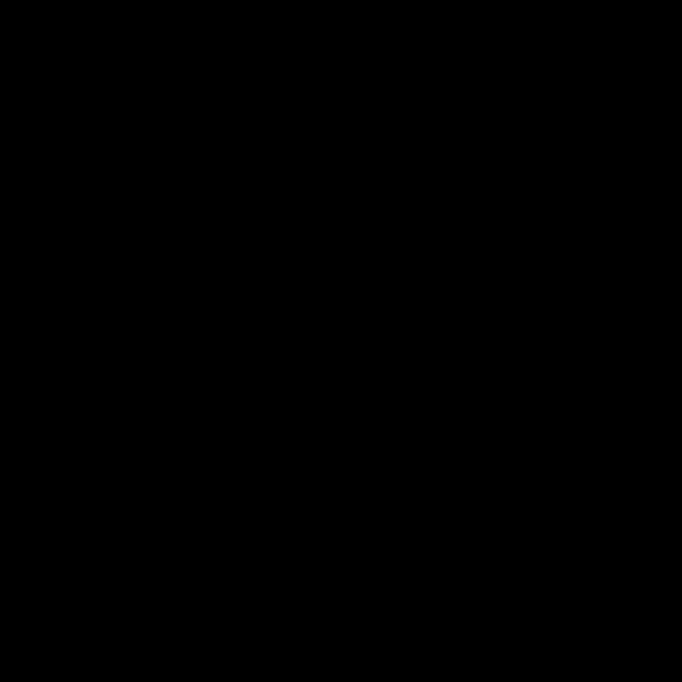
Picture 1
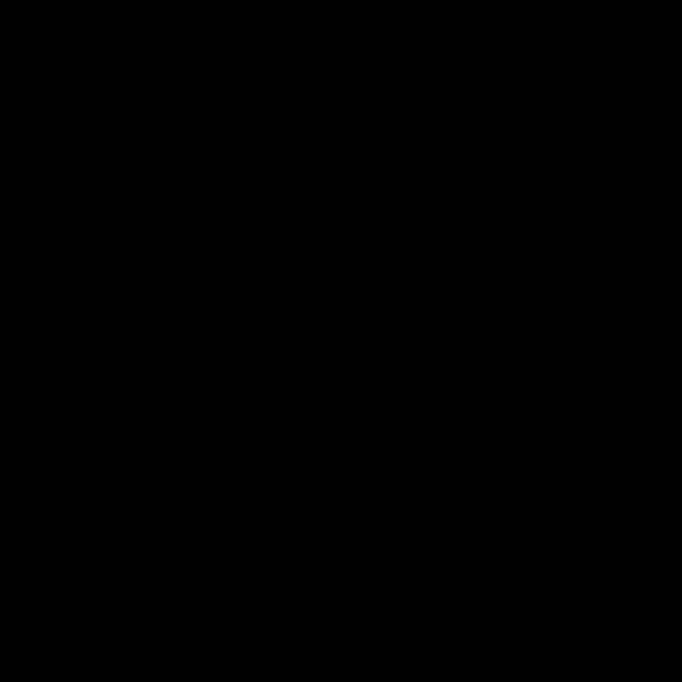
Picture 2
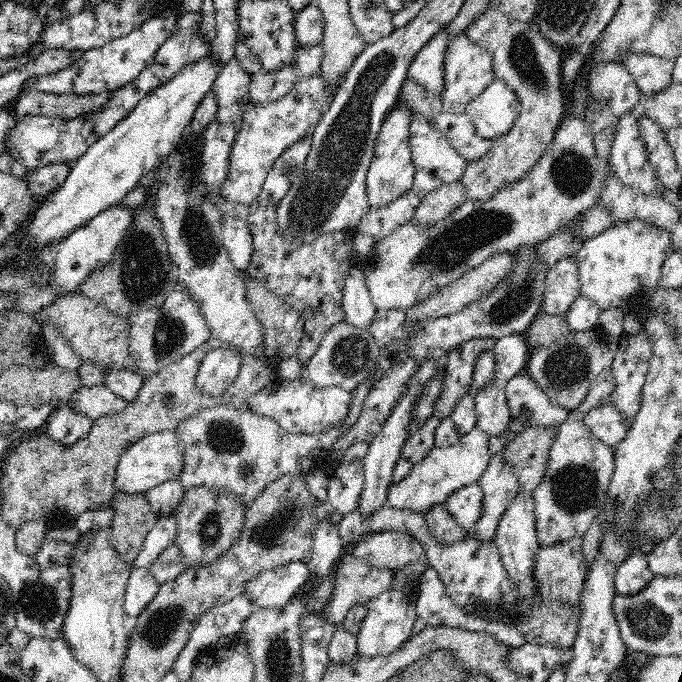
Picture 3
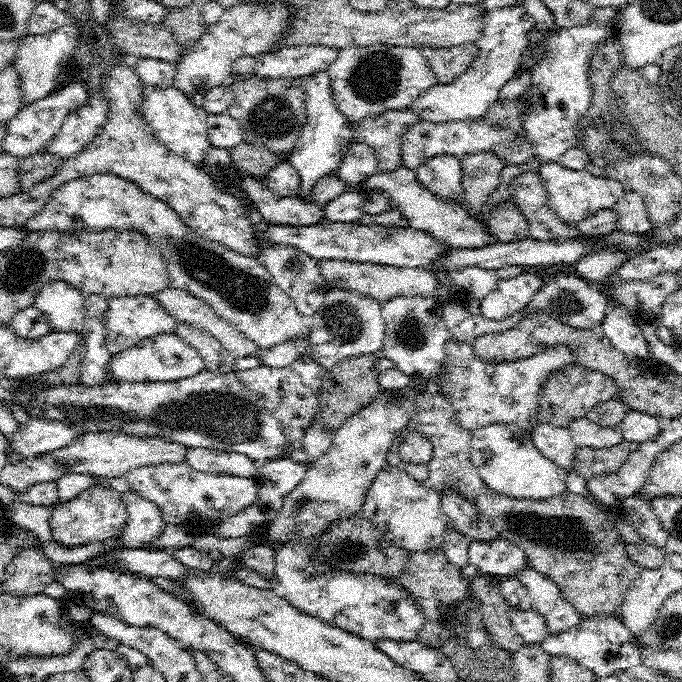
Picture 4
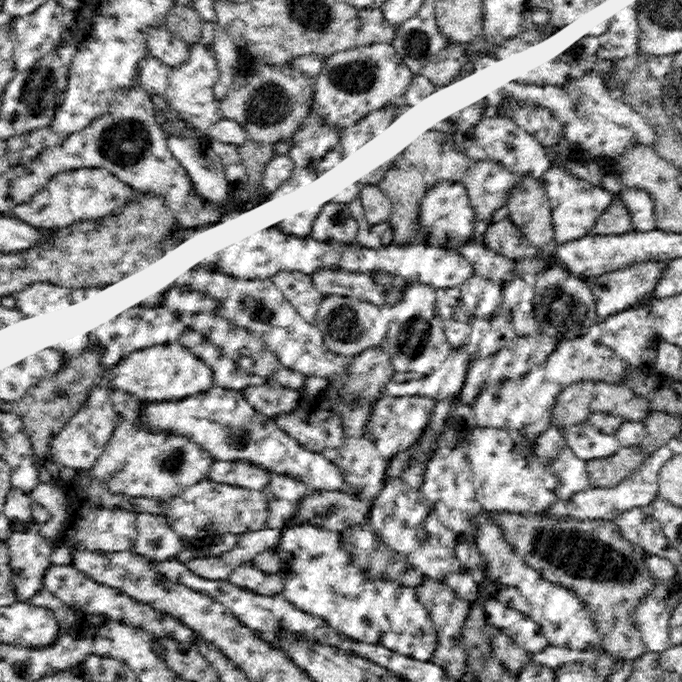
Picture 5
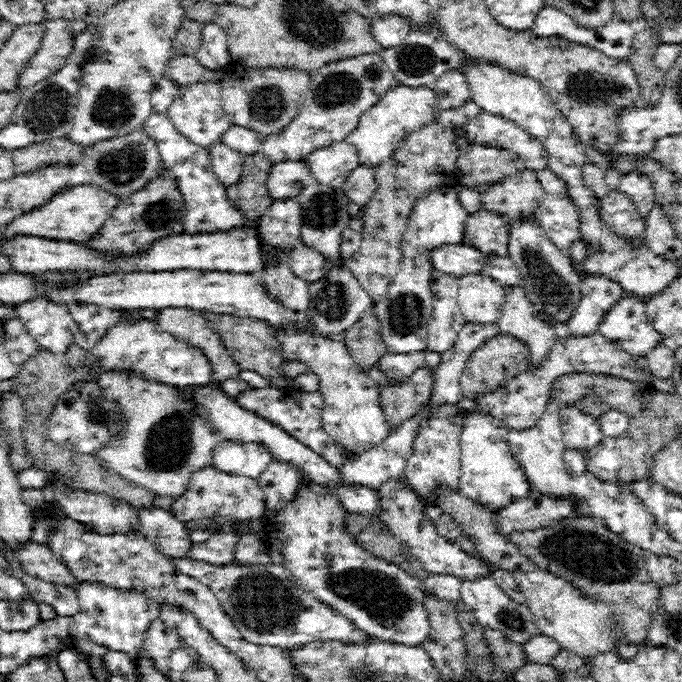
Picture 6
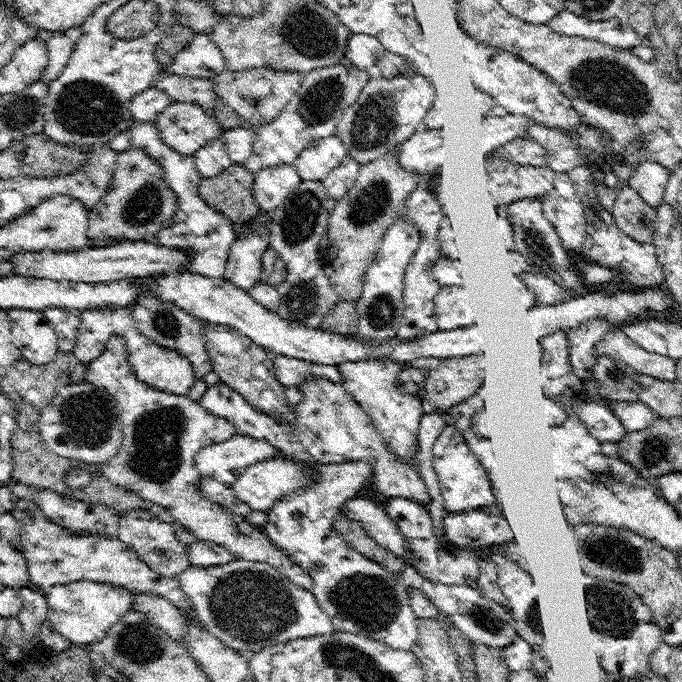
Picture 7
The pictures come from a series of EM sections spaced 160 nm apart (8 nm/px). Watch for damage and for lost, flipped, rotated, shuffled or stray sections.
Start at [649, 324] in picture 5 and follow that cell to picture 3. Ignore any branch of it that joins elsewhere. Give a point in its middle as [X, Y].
[226, 618]

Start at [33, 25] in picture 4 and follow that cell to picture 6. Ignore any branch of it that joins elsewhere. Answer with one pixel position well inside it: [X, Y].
[20, 4]

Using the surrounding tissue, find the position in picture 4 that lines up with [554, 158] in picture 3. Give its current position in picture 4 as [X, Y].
[91, 214]

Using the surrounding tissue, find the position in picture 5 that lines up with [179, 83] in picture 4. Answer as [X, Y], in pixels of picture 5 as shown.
[174, 75]

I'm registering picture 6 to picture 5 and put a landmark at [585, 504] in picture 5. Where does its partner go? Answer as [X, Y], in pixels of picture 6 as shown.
[579, 494]

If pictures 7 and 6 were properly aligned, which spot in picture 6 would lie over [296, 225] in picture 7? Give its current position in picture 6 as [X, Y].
[313, 221]

